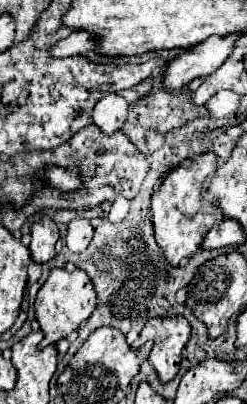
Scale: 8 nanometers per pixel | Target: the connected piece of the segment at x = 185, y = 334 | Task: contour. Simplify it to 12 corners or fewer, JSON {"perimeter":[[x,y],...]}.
{"perimeter":[[163,317],[149,361],[167,383],[177,375],[191,325]]}

